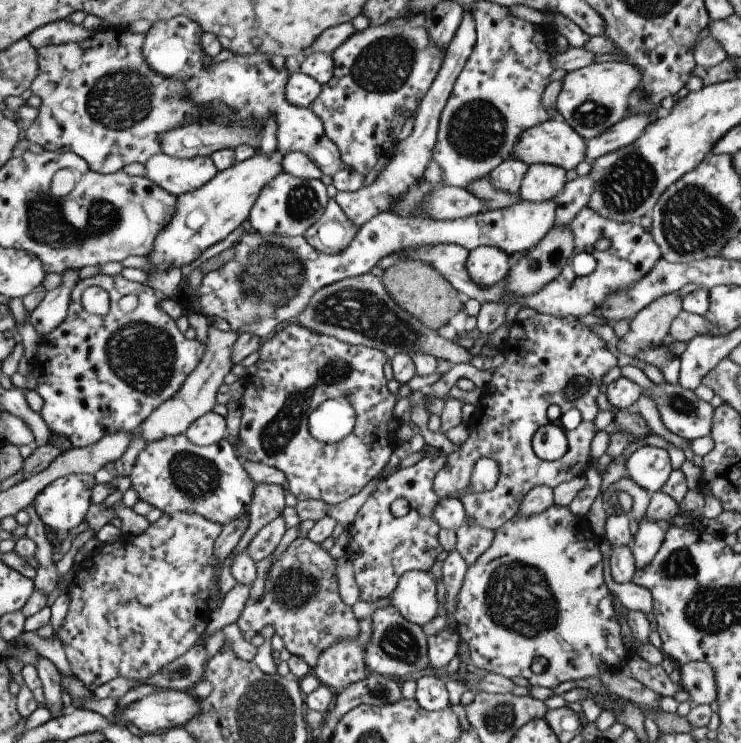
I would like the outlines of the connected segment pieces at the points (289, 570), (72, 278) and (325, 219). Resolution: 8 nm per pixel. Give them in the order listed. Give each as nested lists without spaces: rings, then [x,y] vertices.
[[[306,536],[294,539],[266,574],[260,599],[247,599],[241,616],[235,622],[239,630],[256,634],[263,626],[271,624],[290,654],[303,659],[310,669],[316,665],[321,652],[332,644],[357,640],[353,636],[358,632],[358,620],[337,593],[334,562],[327,551]]]
[[[70,269],[61,276],[61,285],[46,291],[39,304],[28,313],[28,321],[35,332],[43,338],[63,322],[70,301],[70,292],[77,282],[77,272]]]
[[[328,199],[323,214],[307,228],[303,237],[317,252],[334,255],[351,244],[359,229],[333,199]]]

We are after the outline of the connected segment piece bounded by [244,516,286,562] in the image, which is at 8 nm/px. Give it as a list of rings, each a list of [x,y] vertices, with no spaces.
[[[280,516],[273,519],[255,533],[244,551],[255,562],[267,558],[273,552],[275,546],[279,544],[279,540],[281,540],[285,530],[285,523]]]

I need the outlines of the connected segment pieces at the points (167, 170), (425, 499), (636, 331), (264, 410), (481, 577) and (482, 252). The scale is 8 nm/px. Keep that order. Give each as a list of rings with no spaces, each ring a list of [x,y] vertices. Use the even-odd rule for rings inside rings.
[[[159,152],[150,156],[143,165],[145,177],[176,197],[203,186],[218,171],[211,157],[199,155],[178,159]]]
[[[438,452],[420,458],[410,467],[395,470],[379,480],[358,508],[354,521],[346,528],[349,539],[344,554],[351,558],[359,601],[373,603],[385,599],[396,587],[398,578],[408,570],[429,572],[435,556],[442,550],[437,538],[440,528],[432,519],[432,510],[439,500],[432,491],[432,480],[445,459],[446,456]],[[395,498],[407,500],[409,510],[406,515],[393,517],[387,513]]]
[[[677,291],[659,296],[642,308],[629,322],[627,334],[615,344],[619,352],[632,356],[642,350],[653,349],[666,338],[671,321],[682,309]]]
[[[289,323],[274,336],[271,336],[270,340],[264,340],[258,346],[259,357],[256,362],[254,362],[255,372],[253,376],[245,377],[243,382],[243,392],[241,393],[240,400],[238,402],[240,409],[240,427],[238,428],[238,443],[235,448],[235,452],[239,458],[245,460],[250,460],[254,463],[263,463],[264,465],[276,468],[280,470],[284,477],[286,478],[286,488],[288,488],[293,494],[294,498],[298,501],[304,501],[305,499],[321,499],[323,502],[330,504],[331,506],[337,505],[338,502],[357,494],[367,484],[371,479],[375,479],[376,476],[381,472],[383,466],[387,464],[389,455],[393,450],[393,442],[395,440],[393,432],[389,432],[386,428],[387,422],[389,420],[395,420],[393,418],[391,411],[393,410],[393,405],[397,402],[396,394],[389,393],[385,383],[387,379],[383,376],[383,364],[388,359],[384,352],[380,350],[364,347],[363,345],[350,345],[336,338],[320,335],[319,333],[314,333],[308,328],[302,327],[297,323]],[[341,398],[347,400],[351,405],[354,416],[354,425],[349,434],[346,434],[341,440],[334,443],[324,443],[311,436],[308,431],[308,426],[305,422],[305,417],[311,414],[315,408],[317,408],[322,402],[327,399]]]
[[[555,504],[551,505],[541,514],[531,518],[523,518],[514,516],[512,520],[504,522],[499,528],[494,530],[489,548],[479,555],[479,558],[466,567],[466,573],[459,592],[454,603],[454,613],[452,614],[456,632],[460,636],[460,640],[466,645],[469,652],[470,662],[475,668],[483,668],[487,673],[495,673],[505,678],[523,677],[531,686],[545,687],[551,689],[561,682],[569,682],[569,680],[587,679],[589,677],[597,677],[602,672],[620,670],[630,657],[630,651],[623,643],[621,634],[619,633],[619,624],[613,612],[613,604],[611,604],[611,594],[603,583],[603,564],[598,548],[599,539],[587,524],[584,517],[578,517],[569,512],[567,507],[560,507]],[[535,658],[545,658],[546,667],[542,673],[534,674],[531,672],[531,662]]]
[[[477,246],[464,262],[468,277],[481,289],[498,283],[508,271],[508,254],[495,247]]]

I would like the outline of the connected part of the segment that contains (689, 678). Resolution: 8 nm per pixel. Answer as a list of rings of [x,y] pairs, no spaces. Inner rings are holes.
[[[691,661],[677,668],[680,686],[688,692],[692,704],[708,705],[716,700],[714,672],[705,661]]]

